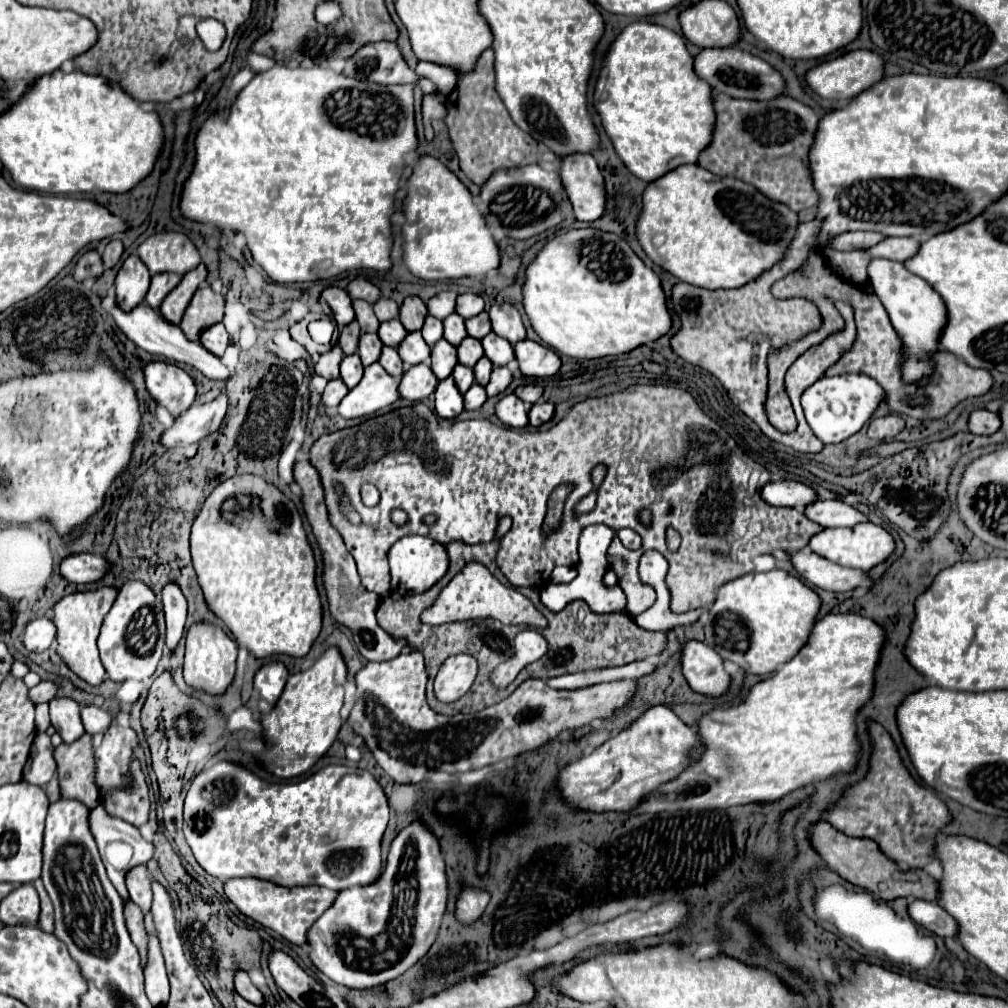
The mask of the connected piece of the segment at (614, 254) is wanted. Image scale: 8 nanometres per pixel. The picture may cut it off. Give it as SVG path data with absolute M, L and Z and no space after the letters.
M594 227L562 231L538 253L536 261L526 267L524 309L540 339L556 353L574 359L600 359L606 355L630 353L636 347L664 337L672 327L660 277L644 265L622 237Z

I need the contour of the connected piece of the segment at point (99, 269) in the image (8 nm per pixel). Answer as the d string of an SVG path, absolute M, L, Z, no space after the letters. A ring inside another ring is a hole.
M88 251L88 253L84 253L84 255L78 259L76 269L74 269L74 279L76 279L78 283L82 283L82 281L88 279L88 277L94 277L94 279L102 277L102 273L104 273L102 257L100 257L96 251Z

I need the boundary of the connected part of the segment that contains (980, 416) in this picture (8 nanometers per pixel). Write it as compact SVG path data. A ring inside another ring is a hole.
M980 409L980 411L974 411L974 413L970 415L968 427L970 427L970 431L972 431L974 435L992 435L992 433L998 431L1000 423L1002 423L1002 421L1000 421L1000 417L998 417L996 413L990 413L990 411Z

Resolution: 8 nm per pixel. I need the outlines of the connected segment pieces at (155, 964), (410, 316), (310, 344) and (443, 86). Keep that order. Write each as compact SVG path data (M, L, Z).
M152 935L148 943L148 965L144 969L144 977L146 977L146 995L150 1003L154 1007L164 1007L168 1001L168 977L166 977L160 943Z
M406 297L404 305L400 307L400 321L410 333L422 329L426 315L428 315L428 307L418 297Z
M301 320L292 325L289 329L291 337L299 344L301 344L309 354L323 354L329 351L333 345L328 344L325 346L315 343L308 333L307 326L307 320Z
M424 61L418 63L416 75L426 77L426 79L434 79L441 95L447 95L456 86L458 80L458 74L450 67L440 67L434 63L424 63Z

